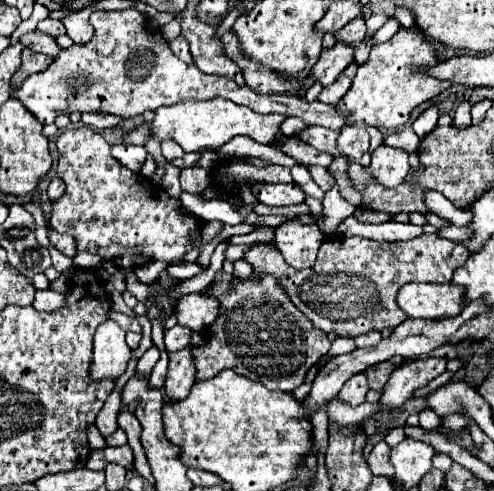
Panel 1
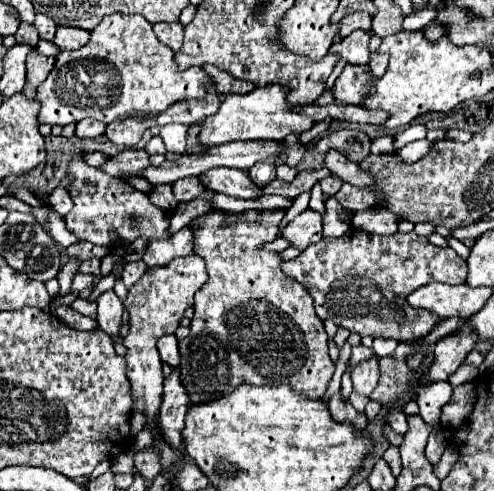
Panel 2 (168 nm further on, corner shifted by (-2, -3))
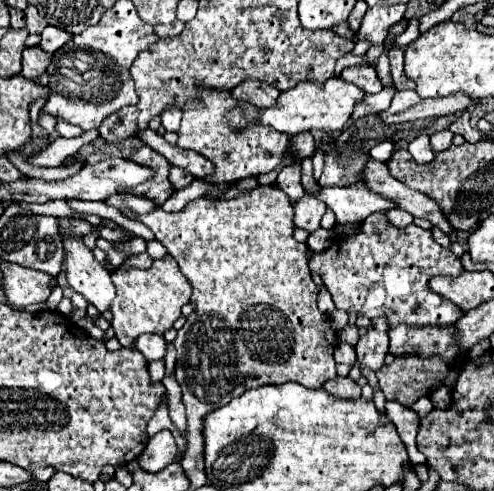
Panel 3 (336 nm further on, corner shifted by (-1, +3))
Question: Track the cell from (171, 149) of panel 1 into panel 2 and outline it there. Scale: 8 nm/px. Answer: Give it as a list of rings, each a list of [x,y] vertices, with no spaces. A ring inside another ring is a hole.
[[[166,124],[160,128],[160,138],[166,144],[168,152],[184,154],[186,152],[186,126],[184,124]]]

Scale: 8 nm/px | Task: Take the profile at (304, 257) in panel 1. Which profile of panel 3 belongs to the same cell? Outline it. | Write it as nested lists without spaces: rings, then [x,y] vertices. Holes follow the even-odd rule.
[[[305,194],[295,204],[295,226],[303,228],[307,232],[313,232],[319,228],[319,222],[327,210],[327,204],[311,194]]]

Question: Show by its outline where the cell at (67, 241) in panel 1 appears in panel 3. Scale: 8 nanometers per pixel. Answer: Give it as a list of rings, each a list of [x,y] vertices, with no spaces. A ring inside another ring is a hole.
[[[135,237],[125,244],[115,244],[115,248],[119,252],[125,252],[125,254],[135,255],[146,251],[146,241],[141,237]]]

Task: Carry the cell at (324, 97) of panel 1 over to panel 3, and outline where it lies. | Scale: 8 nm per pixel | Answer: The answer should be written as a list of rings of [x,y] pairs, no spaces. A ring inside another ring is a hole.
[[[353,66],[353,68],[345,68],[341,72],[341,78],[359,86],[363,92],[367,94],[375,94],[381,92],[381,82],[377,78],[377,72],[373,66]]]

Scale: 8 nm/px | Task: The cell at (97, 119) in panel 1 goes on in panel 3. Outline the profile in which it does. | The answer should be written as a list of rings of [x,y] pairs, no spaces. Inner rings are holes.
[[[57,120],[57,126],[55,126],[55,130],[57,130],[57,132],[59,132],[59,136],[63,136],[63,138],[75,138],[75,136],[79,136],[79,134],[83,132],[79,126],[67,124],[65,120]]]

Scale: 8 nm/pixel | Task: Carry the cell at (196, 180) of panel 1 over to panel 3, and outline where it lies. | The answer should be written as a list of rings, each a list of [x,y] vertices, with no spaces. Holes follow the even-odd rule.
[[[171,166],[169,180],[171,180],[171,184],[173,184],[175,188],[185,188],[185,186],[189,186],[189,184],[191,184],[195,178],[193,178],[189,172],[183,172],[181,168],[175,168],[175,166]]]

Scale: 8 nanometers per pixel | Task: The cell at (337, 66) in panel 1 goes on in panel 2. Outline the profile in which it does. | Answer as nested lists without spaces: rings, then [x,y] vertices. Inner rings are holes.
[[[356,30],[348,38],[342,38],[340,42],[334,42],[328,52],[336,54],[340,60],[346,60],[348,64],[368,64],[368,40],[372,32]]]

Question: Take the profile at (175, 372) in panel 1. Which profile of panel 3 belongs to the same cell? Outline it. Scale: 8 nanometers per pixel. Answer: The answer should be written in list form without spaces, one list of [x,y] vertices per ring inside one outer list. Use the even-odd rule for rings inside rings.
[[[163,430],[159,434],[155,434],[151,440],[149,440],[149,446],[145,448],[145,452],[139,456],[139,466],[145,470],[145,472],[159,472],[163,468],[167,468],[167,464],[171,464],[177,456],[177,446],[175,446],[175,440],[171,436],[171,432]]]

